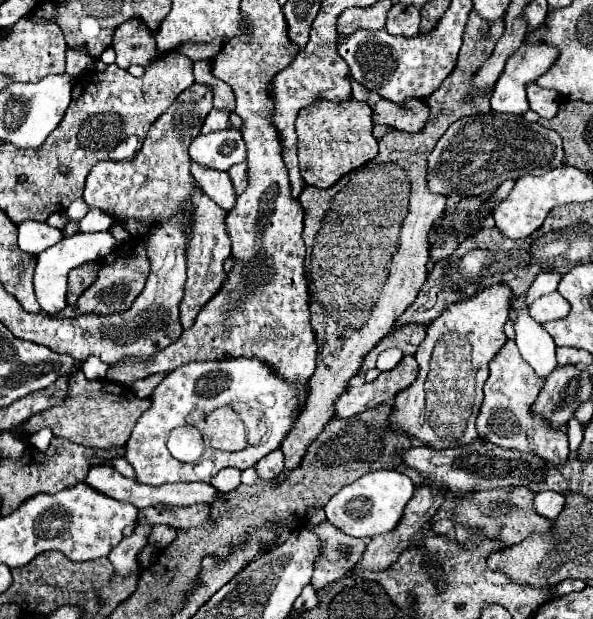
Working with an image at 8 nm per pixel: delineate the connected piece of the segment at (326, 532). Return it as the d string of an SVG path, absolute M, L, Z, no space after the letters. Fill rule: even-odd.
M329 521L313 525L313 531L323 539L323 553L321 557L317 557L317 565L311 579L311 585L315 589L323 589L325 585L359 569L359 561L367 547L363 539L355 539L341 533Z

